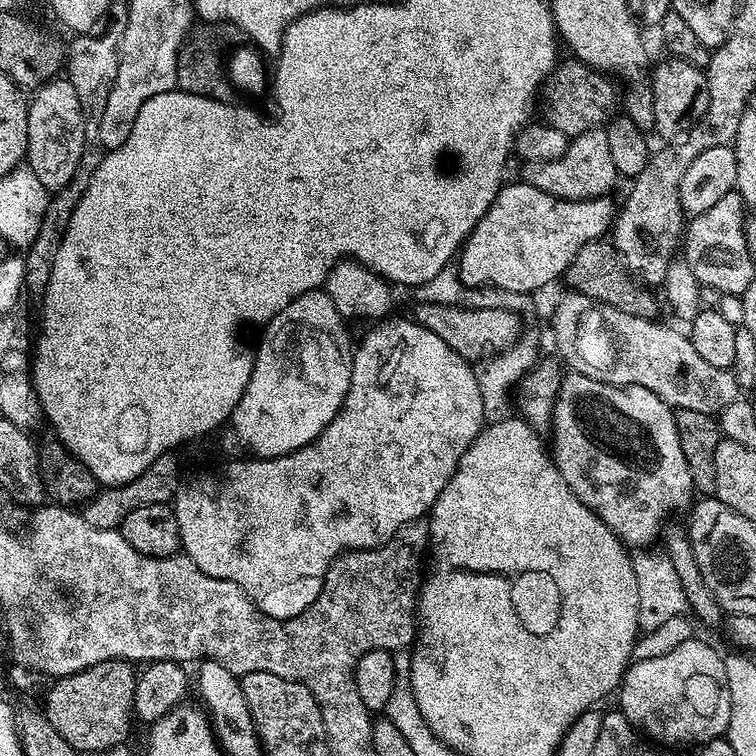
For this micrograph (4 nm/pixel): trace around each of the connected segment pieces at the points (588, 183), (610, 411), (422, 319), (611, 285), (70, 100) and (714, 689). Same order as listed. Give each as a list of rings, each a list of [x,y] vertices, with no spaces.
[[[603,127],[591,128],[571,137],[564,155],[557,160],[529,160],[523,165],[519,179],[525,184],[538,186],[559,200],[593,200],[595,196],[608,196],[618,181],[614,158],[610,158],[610,142],[606,142]]]
[[[572,370],[572,372],[563,377],[560,381],[560,389],[558,390],[558,398],[554,402],[554,410],[552,411],[552,427],[550,429],[550,437],[552,436],[552,444],[550,440],[550,455],[552,461],[555,462],[556,468],[562,474],[562,478],[566,482],[566,486],[570,486],[570,490],[592,511],[596,517],[604,523],[610,531],[612,531],[620,543],[632,550],[644,550],[661,539],[662,533],[665,531],[666,525],[669,523],[668,516],[672,516],[675,512],[691,509],[694,503],[694,489],[692,486],[692,475],[690,474],[690,466],[686,462],[686,454],[682,454],[682,442],[678,434],[678,426],[676,425],[676,412],[673,405],[663,400],[660,392],[651,392],[649,388],[643,388],[637,384],[625,384],[623,386],[611,383],[606,380],[597,380],[594,376],[589,376],[580,370]]]
[[[450,304],[415,305],[414,319],[417,324],[426,326],[426,330],[434,330],[446,346],[450,346],[461,358],[469,362],[480,362],[485,358],[512,347],[522,335],[521,317],[509,308],[486,308],[483,306],[453,306]]]
[[[603,239],[586,242],[586,246],[582,246],[582,250],[578,250],[578,254],[574,254],[570,266],[564,271],[562,280],[563,283],[568,283],[567,287],[571,291],[580,292],[583,296],[588,296],[601,305],[618,308],[626,314],[641,316],[647,320],[656,320],[659,317],[661,301],[658,296],[658,301],[656,301],[656,296],[652,293],[655,291],[651,287],[641,286],[639,283],[634,282],[633,277],[626,271],[616,249],[612,247],[611,243],[605,242]]]
[[[67,78],[49,80],[35,89],[28,106],[28,154],[26,167],[34,170],[34,178],[48,188],[49,193],[66,188],[78,170],[78,162],[86,147],[84,125],[86,113],[78,102],[78,90]]]
[[[689,638],[676,644],[674,650],[659,658],[637,660],[628,666],[624,679],[620,682],[619,711],[623,712],[631,724],[642,730],[645,737],[664,744],[692,744],[703,746],[712,740],[719,740],[727,733],[730,722],[730,682],[726,678],[724,656],[716,653],[704,640]]]

